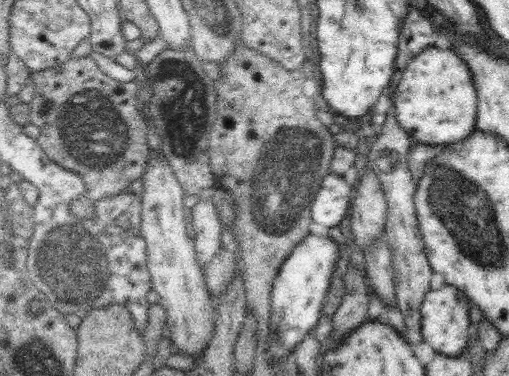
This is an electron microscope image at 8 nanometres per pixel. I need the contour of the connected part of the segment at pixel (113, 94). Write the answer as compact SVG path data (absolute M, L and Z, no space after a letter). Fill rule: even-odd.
M87 55L81 58L70 58L62 65L51 67L42 71L33 71L30 75L30 82L32 82L34 93L30 102L30 123L35 124L40 128L40 135L38 136L38 143L41 149L48 155L48 158L53 160L57 165L69 171L74 171L83 177L86 190L93 192L93 196L99 199L106 197L113 197L122 195L123 192L129 190L131 183L135 180L140 180L145 175L147 169L147 161L151 154L151 147L147 143L147 119L148 115L144 111L137 94L137 84L131 82L119 82L105 74L95 62L95 58Z

